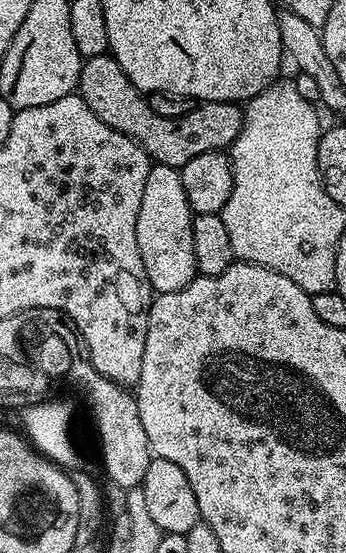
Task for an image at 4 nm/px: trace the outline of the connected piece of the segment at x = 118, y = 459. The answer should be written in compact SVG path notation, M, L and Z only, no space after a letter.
M84 360L74 370L80 377L88 398L92 401L92 410L96 413L96 430L100 433L100 450L104 456L104 470L108 478L124 492L135 490L146 476L154 457L150 444L146 440L146 428L142 428L142 416L138 416L138 404L135 397L125 387L111 382L93 368L92 363Z

